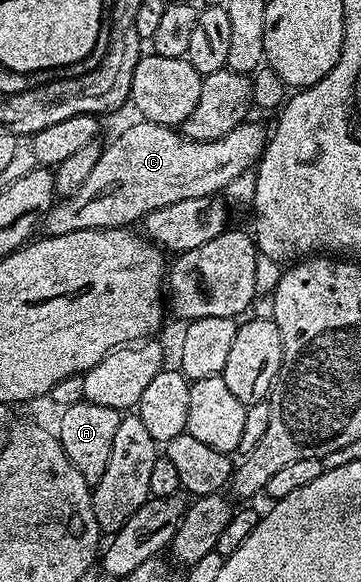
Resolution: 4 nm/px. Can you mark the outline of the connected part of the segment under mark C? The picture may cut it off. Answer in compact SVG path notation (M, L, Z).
M137 119L102 148L99 163L95 163L81 186L71 196L58 200L45 214L44 232L54 237L88 229L123 229L140 222L153 209L179 200L212 198L228 190L239 175L256 166L265 151L266 130L249 124L242 123L235 131L227 131L223 139L196 141L176 128Z

